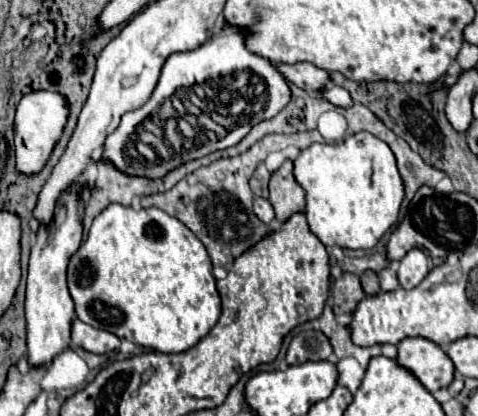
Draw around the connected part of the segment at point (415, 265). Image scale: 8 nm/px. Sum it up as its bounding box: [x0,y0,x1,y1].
[398,250,428,288]

